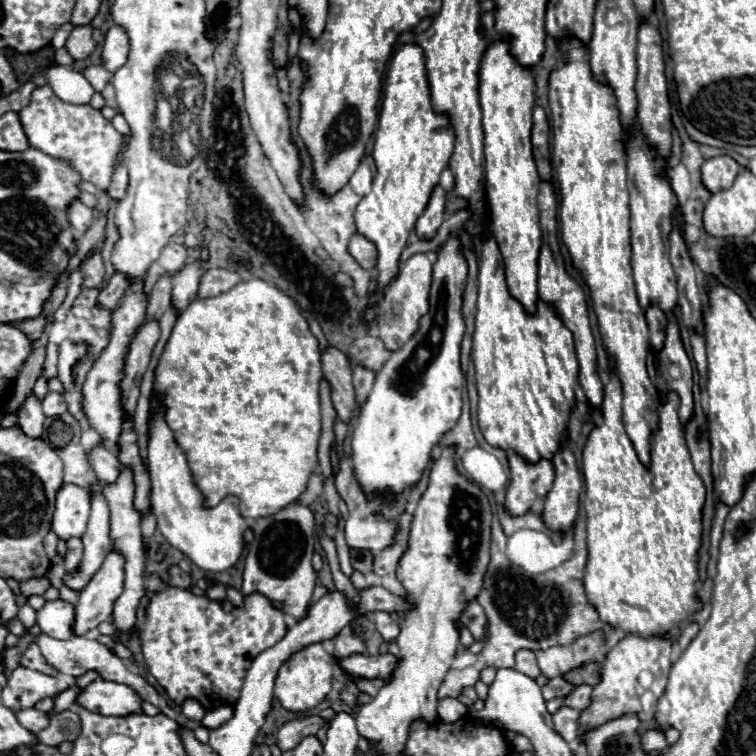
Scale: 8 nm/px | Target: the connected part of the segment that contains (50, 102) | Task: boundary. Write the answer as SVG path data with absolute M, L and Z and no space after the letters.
M44 85L32 91L30 103L18 113L18 117L30 147L70 163L70 167L78 171L84 181L94 183L98 189L108 189L116 157L124 147L124 137L112 127L108 119L102 117L98 109L90 105L64 103L48 85Z

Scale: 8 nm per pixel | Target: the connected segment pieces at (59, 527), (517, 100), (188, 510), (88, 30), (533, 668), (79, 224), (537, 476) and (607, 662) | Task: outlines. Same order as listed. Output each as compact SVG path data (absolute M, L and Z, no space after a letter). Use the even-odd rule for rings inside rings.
M64 483L56 493L56 509L52 517L52 531L60 539L82 537L90 515L90 497L86 489Z
M490 43L480 63L480 107L484 115L484 173L490 209L490 231L504 259L508 291L526 313L536 313L538 253L542 245L536 205L540 177L530 143L534 89L536 85L532 71L516 63L508 51L508 43Z
M156 409L156 415L148 423L148 469L152 481L152 507L164 539L204 571L226 571L234 567L244 553L244 531L248 529L248 521L238 509L240 501L228 495L212 509L202 505L202 495L196 489L186 455L174 441L174 433L162 417L162 409Z
M84 25L84 27L74 27L68 41L66 41L66 49L74 59L86 59L90 57L90 53L94 51L94 39L92 39L92 27Z
M520 649L516 653L516 663L514 663L514 669L528 675L528 677L538 677L540 675L540 669L538 669L538 663L536 663L536 657L532 651L528 649Z
M74 199L68 205L68 219L76 233L84 233L92 225L92 209L80 203L80 199Z
M514 451L508 453L508 465L512 475L506 489L506 507L510 515L524 515L536 497L544 497L552 489L554 467L546 459L530 465Z
M630 635L618 641L618 645L608 651L602 663L602 673L600 673L602 677L592 689L592 703L580 713L578 733L580 733L580 727L600 727L600 723L608 723L608 719L618 719L620 715L626 715L626 713L636 713L640 721L652 721L656 713L656 701L666 689L666 681L668 681L668 673L672 665L670 651L672 651L672 639L658 639L658 637L644 639L638 635ZM640 673L648 673L650 679L640 679Z

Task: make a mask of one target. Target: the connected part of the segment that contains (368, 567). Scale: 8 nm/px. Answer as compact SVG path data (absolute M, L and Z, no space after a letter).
M352 549L350 551L350 559L352 559L352 567L360 573L370 573L372 571L372 553L370 551L360 551L360 549Z

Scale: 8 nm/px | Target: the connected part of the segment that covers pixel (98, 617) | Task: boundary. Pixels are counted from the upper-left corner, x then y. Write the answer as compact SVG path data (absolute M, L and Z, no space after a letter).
M110 553L102 563L102 569L90 579L90 583L80 591L76 609L76 619L72 625L74 635L84 635L86 631L108 621L112 615L114 601L122 593L124 585L124 557Z

